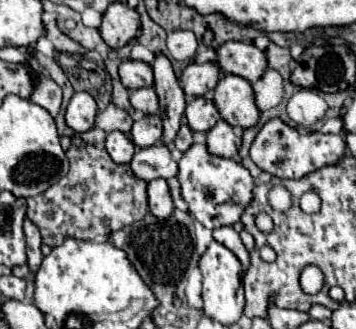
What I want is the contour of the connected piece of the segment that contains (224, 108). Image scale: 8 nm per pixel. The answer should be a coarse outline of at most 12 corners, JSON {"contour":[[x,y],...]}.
{"contour":[[223,76],[213,102],[221,118],[251,128],[259,110],[251,84]]}

